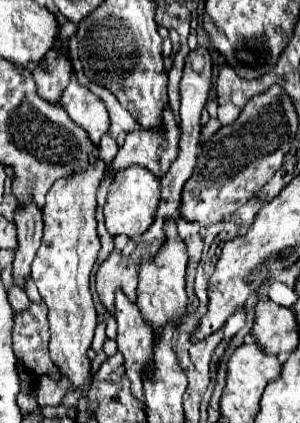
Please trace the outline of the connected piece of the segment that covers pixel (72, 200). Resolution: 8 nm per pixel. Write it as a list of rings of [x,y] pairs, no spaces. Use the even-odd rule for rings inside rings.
[[[102,160],[94,162],[88,166],[84,174],[74,174],[74,178],[56,180],[50,192],[46,194],[46,206],[42,210],[44,218],[44,236],[40,250],[32,262],[32,280],[40,290],[40,296],[44,298],[48,306],[48,322],[50,322],[50,356],[54,358],[56,366],[60,368],[60,374],[72,382],[70,392],[82,388],[82,398],[88,400],[88,392],[92,386],[92,362],[88,358],[88,348],[92,344],[92,336],[96,330],[96,310],[90,294],[90,272],[96,262],[98,250],[100,250],[100,240],[96,234],[96,190],[100,186],[100,180],[104,178],[106,166]]]

